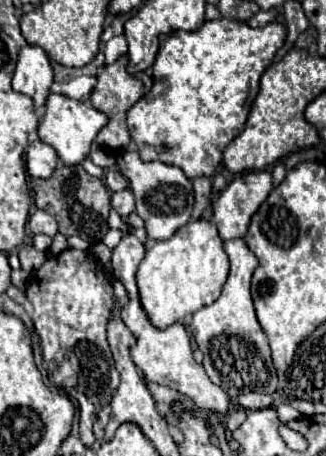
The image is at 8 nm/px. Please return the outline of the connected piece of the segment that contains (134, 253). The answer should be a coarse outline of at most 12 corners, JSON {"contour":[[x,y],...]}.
{"contour":[[126,234],[112,250],[114,276],[138,296],[136,270],[144,246]]}

